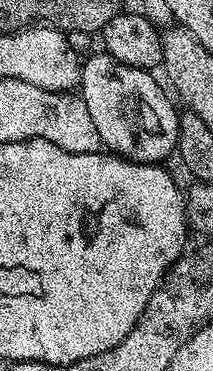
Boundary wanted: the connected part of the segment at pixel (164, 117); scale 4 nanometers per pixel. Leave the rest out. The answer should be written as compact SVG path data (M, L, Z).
M100 54L101 56L93 56L89 61L84 61L81 64L81 83L79 85L79 95L84 100L87 106L87 111L91 113L91 122L95 122L95 130L99 130L99 138L102 145L110 153L116 154L127 160L134 160L137 164L161 164L169 155L174 155L177 146L177 137L179 134L179 112L178 109L173 109L173 104L167 97L161 93L161 88L152 80L150 73L144 68L128 68L123 66L118 60L111 59L107 54Z

